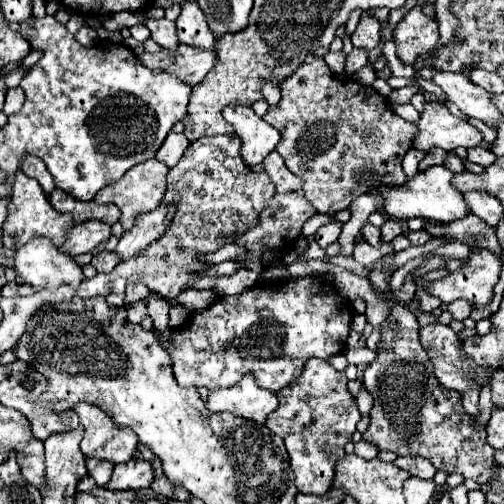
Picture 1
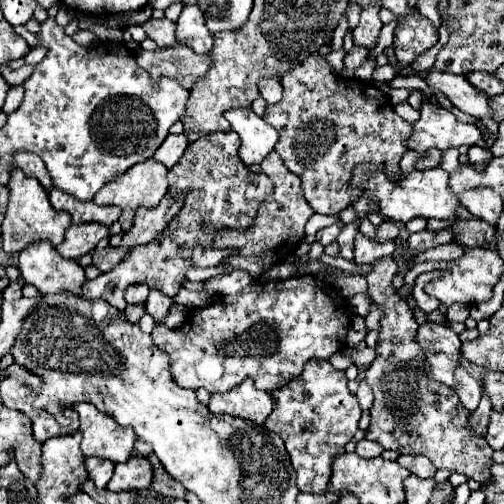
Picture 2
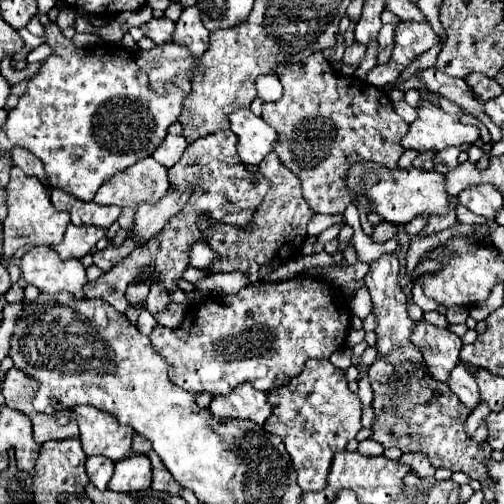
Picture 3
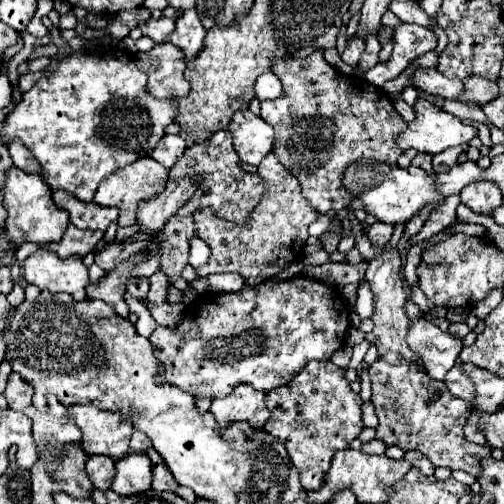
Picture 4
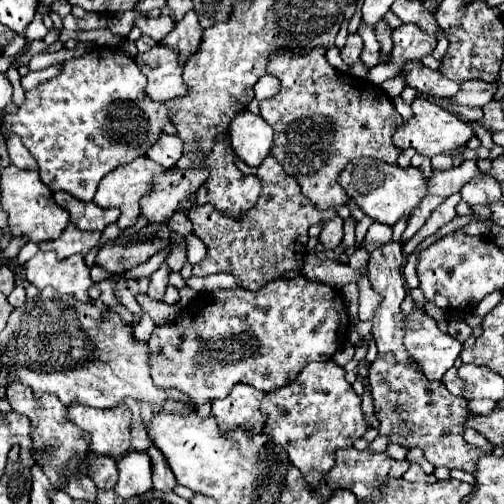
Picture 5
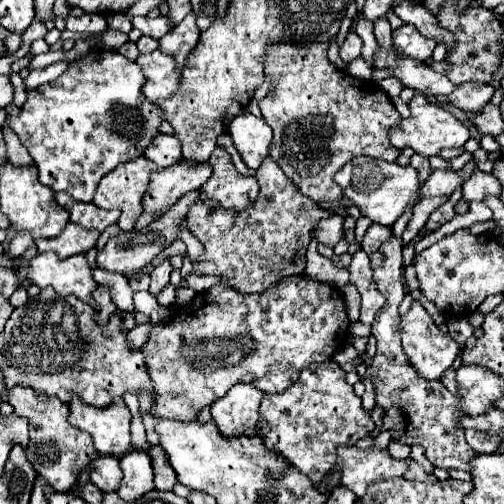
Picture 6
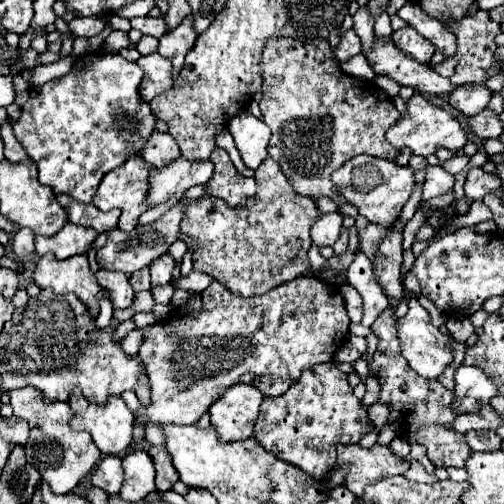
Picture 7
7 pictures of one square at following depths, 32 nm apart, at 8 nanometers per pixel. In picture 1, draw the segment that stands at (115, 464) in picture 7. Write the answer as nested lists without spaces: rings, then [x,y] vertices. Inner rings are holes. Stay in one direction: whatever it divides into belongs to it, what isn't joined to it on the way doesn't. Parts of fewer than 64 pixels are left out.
[[[86,458],[86,468],[88,468],[88,476],[92,476],[96,480],[96,484],[100,488],[104,488],[112,476],[112,462],[106,460],[96,460],[96,458]]]

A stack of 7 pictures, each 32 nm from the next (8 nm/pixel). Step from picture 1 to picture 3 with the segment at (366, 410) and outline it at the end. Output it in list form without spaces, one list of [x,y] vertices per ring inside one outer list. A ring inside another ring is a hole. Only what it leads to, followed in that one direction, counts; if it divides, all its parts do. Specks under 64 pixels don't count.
[[[364,374],[362,378],[360,378],[360,390],[358,390],[358,396],[360,396],[360,400],[362,400],[362,404],[364,406],[370,406],[372,404],[372,388],[370,388],[370,380],[368,376]]]

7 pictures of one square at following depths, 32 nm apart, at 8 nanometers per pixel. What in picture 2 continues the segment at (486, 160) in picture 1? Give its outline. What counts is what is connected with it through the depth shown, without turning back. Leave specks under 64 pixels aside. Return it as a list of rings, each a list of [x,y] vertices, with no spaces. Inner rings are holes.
[[[472,146],[468,150],[468,158],[470,158],[470,164],[478,164],[478,162],[484,162],[484,160],[490,162],[492,160],[492,154],[488,150],[480,148],[480,146]]]

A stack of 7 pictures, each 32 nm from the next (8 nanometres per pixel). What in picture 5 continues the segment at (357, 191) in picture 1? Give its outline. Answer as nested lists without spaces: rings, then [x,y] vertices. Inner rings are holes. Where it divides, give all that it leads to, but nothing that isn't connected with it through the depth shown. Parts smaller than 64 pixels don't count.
[[[290,48],[272,52],[266,72],[280,80],[280,92],[260,102],[262,118],[274,130],[270,154],[284,172],[298,180],[304,196],[320,210],[346,204],[348,196],[336,176],[354,158],[366,156],[394,164],[400,150],[392,144],[392,134],[402,126],[390,96],[376,84],[340,72],[326,60],[326,48],[298,54]]]

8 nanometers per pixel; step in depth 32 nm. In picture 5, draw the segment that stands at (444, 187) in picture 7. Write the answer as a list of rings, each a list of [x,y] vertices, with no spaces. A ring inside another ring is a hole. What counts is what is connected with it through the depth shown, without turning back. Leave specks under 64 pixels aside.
[[[468,160],[462,166],[450,168],[446,172],[434,170],[432,176],[428,178],[428,184],[432,184],[432,188],[428,188],[428,192],[436,194],[436,196],[442,196],[442,198],[448,198],[450,194],[460,192],[462,186],[466,182],[470,182],[476,174],[478,174],[478,166],[476,166],[474,160]]]

